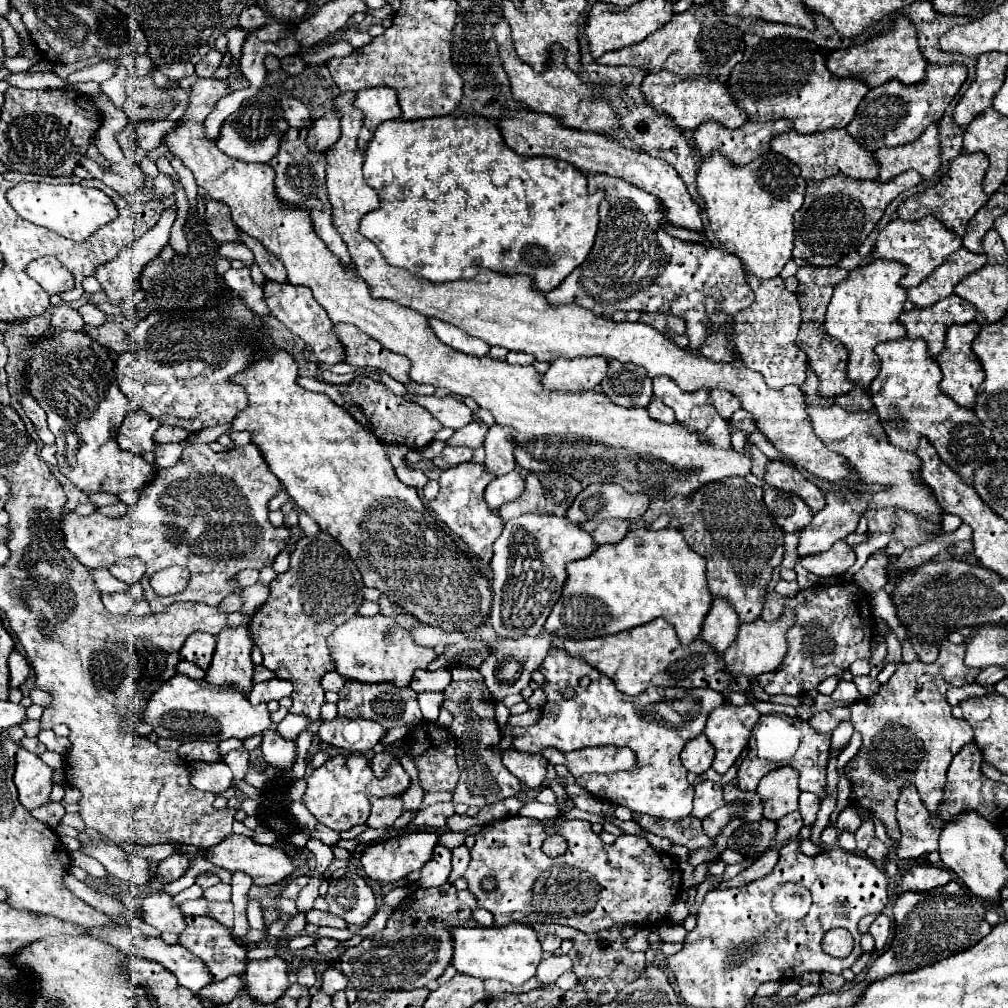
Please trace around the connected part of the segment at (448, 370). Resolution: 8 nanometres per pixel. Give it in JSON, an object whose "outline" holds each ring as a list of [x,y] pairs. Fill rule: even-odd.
{"outline":[[[197,79],[197,83],[191,87],[189,99],[187,99],[187,109],[181,117],[181,125],[177,125],[173,131],[165,133],[163,141],[167,143],[169,151],[183,161],[185,167],[189,167],[197,179],[197,185],[207,191],[207,195],[215,201],[225,203],[231,209],[231,217],[235,225],[245,231],[247,235],[259,239],[273,255],[281,259],[281,263],[287,269],[287,279],[291,285],[305,285],[313,291],[315,301],[327,311],[329,319],[333,323],[353,323],[359,327],[363,333],[369,337],[381,341],[387,349],[395,353],[403,353],[411,361],[409,375],[415,383],[429,383],[433,387],[443,387],[451,395],[457,397],[471,397],[481,409],[487,409],[493,413],[495,421],[499,425],[509,425],[513,427],[513,441],[517,443],[515,447],[515,461],[521,469],[525,471],[561,471],[571,475],[583,485],[591,483],[617,483],[629,493],[643,491],[651,499],[657,495],[689,495],[697,491],[701,485],[719,481],[725,477],[745,477],[751,471],[751,457],[749,453],[739,455],[737,451],[723,451],[717,449],[709,443],[701,443],[697,435],[691,435],[683,425],[673,423],[655,423],[647,409],[641,407],[617,407],[613,405],[607,395],[591,389],[591,391],[553,391],[545,389],[541,385],[541,373],[533,369],[533,365],[509,365],[499,359],[491,357],[471,357],[461,351],[451,349],[449,345],[441,343],[433,329],[427,323],[427,317],[421,313],[401,307],[393,301],[385,299],[373,299],[369,295],[367,285],[363,279],[357,275],[357,271],[341,265],[341,261],[327,251],[327,245],[317,237],[313,229],[311,215],[305,207],[297,205],[287,205],[277,199],[275,193],[275,171],[269,163],[245,163],[233,157],[227,157],[217,149],[217,139],[211,139],[205,135],[205,119],[207,115],[215,109],[217,101],[225,95],[229,95],[229,85],[227,81],[217,81],[217,79]]]}

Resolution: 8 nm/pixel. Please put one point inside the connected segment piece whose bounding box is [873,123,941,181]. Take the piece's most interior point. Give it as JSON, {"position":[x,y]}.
{"position":[924,155]}

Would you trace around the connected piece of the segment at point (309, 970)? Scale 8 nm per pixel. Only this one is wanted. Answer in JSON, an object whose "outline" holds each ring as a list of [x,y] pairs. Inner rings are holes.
{"outline":[[[311,965],[301,967],[301,969],[297,971],[297,981],[299,981],[299,985],[301,985],[301,987],[311,989],[311,987],[315,985],[315,969],[313,969]]]}

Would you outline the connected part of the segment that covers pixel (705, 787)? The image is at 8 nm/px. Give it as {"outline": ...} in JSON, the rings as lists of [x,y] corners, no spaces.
{"outline":[[[699,781],[695,785],[695,805],[693,805],[693,817],[707,817],[715,809],[723,807],[723,785],[715,781]]]}

